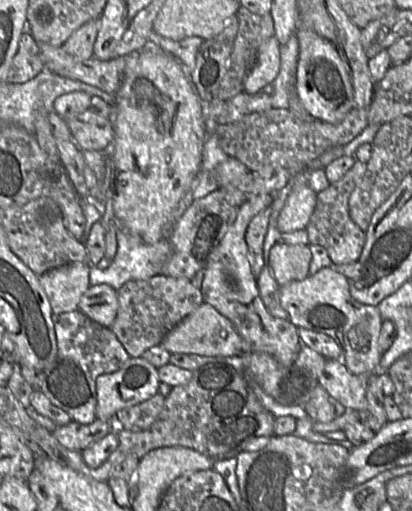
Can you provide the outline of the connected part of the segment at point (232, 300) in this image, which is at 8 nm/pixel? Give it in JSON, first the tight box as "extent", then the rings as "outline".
{"extent":[200,197,301,366],"outline":[[[271,197],[269,200],[267,200],[267,201],[260,207],[260,209],[249,219],[249,221],[248,221],[248,223],[247,223],[247,225],[246,225],[246,228],[245,228],[244,233],[242,233],[242,230],[231,230],[232,227],[233,227],[233,225],[234,225],[234,223],[232,223],[232,224],[230,225],[230,227],[228,228],[228,231],[227,231],[226,235],[224,236],[224,238],[222,239],[222,241],[221,241],[221,243],[220,243],[220,245],[219,245],[219,248],[218,248],[217,252],[215,253],[214,257],[206,264],[205,268],[203,269],[203,271],[204,271],[204,277],[203,277],[203,281],[202,281],[202,284],[201,284],[200,291],[201,291],[201,293],[202,293],[203,302],[204,302],[204,303],[208,303],[208,304],[212,305],[220,314],[222,314],[223,316],[225,316],[226,318],[228,318],[228,319],[232,322],[232,324],[233,324],[234,327],[236,328],[237,332],[239,333],[239,335],[240,335],[240,336],[242,337],[242,339],[244,340],[245,345],[246,345],[246,348],[247,348],[248,351],[267,353],[267,354],[271,355],[272,357],[274,357],[274,358],[275,358],[279,363],[281,363],[283,366],[290,366],[290,365],[292,365],[292,364],[294,363],[294,361],[296,360],[296,358],[297,358],[297,356],[298,356],[298,353],[299,353],[299,350],[300,350],[300,348],[301,348],[301,342],[300,342],[300,338],[299,338],[299,334],[298,334],[298,327],[295,326],[288,318],[283,319],[283,318],[274,317],[274,316],[271,315],[270,312],[267,310],[267,308],[266,308],[266,306],[264,305],[264,303],[263,303],[263,301],[262,301],[262,299],[261,299],[261,297],[260,297],[260,294],[259,294],[259,289],[258,289],[257,281],[256,281],[257,278],[253,275],[252,270],[251,270],[251,265],[250,265],[250,263],[249,263],[249,261],[248,261],[248,248],[247,248],[247,244],[246,244],[246,241],[245,241],[245,233],[246,233],[247,227],[248,227],[248,225],[249,225],[251,219],[252,219],[255,215],[257,215],[259,212],[261,212],[262,210],[264,210],[265,208],[267,208],[268,206],[271,206],[271,205],[273,204],[273,202],[274,202],[274,199],[273,199],[273,197]]]}

